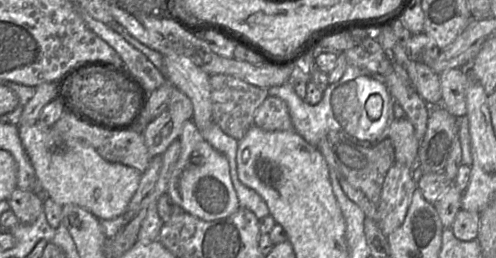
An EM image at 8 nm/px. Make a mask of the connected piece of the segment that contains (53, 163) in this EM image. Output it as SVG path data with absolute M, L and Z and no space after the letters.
M38 122L18 127L21 144L28 154L44 195L61 206L73 204L90 211L99 220L123 215L136 192L141 172L103 159L94 148L80 141L63 142Z

